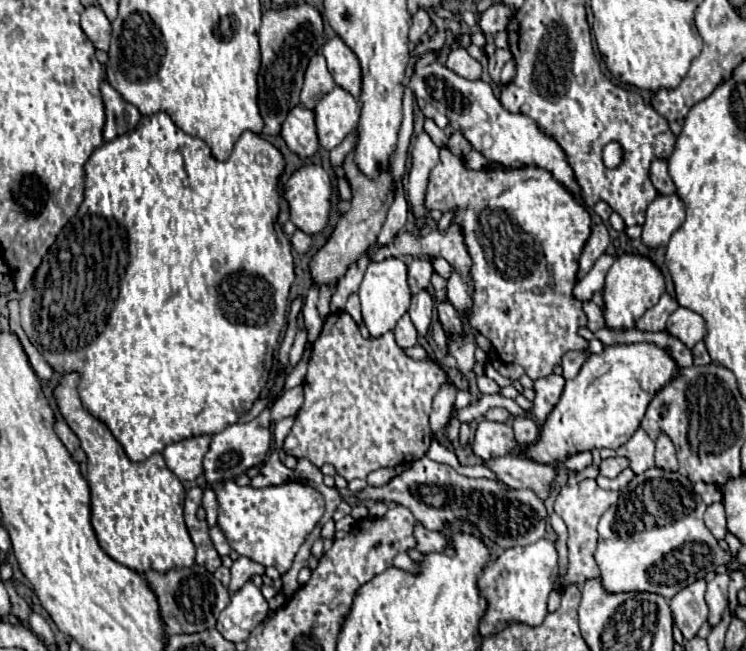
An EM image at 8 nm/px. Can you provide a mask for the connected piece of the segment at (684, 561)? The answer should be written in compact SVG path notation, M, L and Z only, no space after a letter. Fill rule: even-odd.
M652 467L644 471L642 475L636 475L624 489L624 495L620 495L618 503L610 507L598 523L600 539L598 539L598 549L594 557L602 571L600 579L604 589L612 593L650 591L666 599L672 599L678 591L682 591L686 585L698 579L698 571L700 571L700 577L706 577L718 565L730 563L730 553L720 549L718 541L704 525L704 511L714 501L722 501L722 493L716 485L704 483L704 481L694 483L688 477L680 475L678 471L670 473L670 471Z

